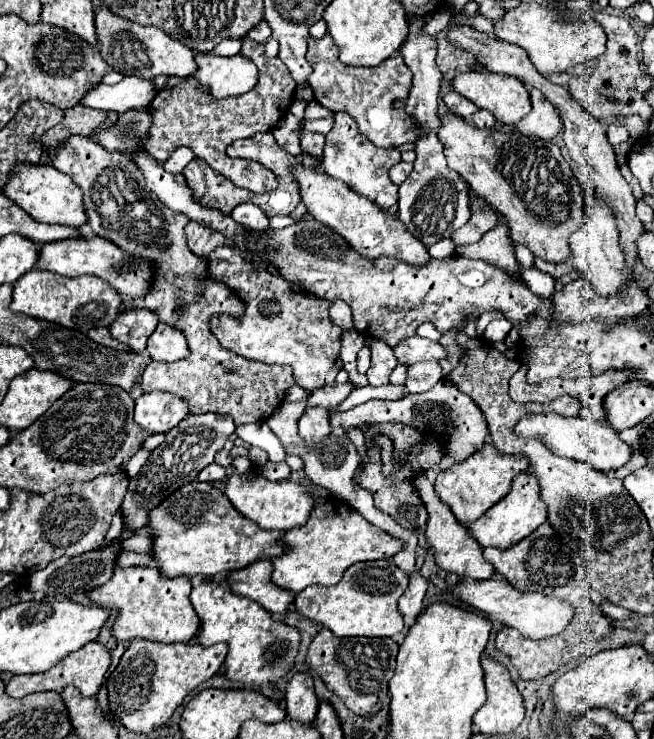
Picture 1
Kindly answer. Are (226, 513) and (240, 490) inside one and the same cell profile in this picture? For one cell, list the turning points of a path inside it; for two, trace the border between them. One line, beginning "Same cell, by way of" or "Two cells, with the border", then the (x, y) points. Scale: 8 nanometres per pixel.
Two cells, with the border (224, 491), (233, 507), (243, 517), (247, 517), (253, 523), (258, 524), (261, 529), (283, 533)

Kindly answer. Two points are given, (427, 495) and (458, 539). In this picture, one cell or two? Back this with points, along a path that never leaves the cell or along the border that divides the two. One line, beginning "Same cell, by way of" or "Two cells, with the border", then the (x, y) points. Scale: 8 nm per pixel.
Same cell, by way of (448, 516)

